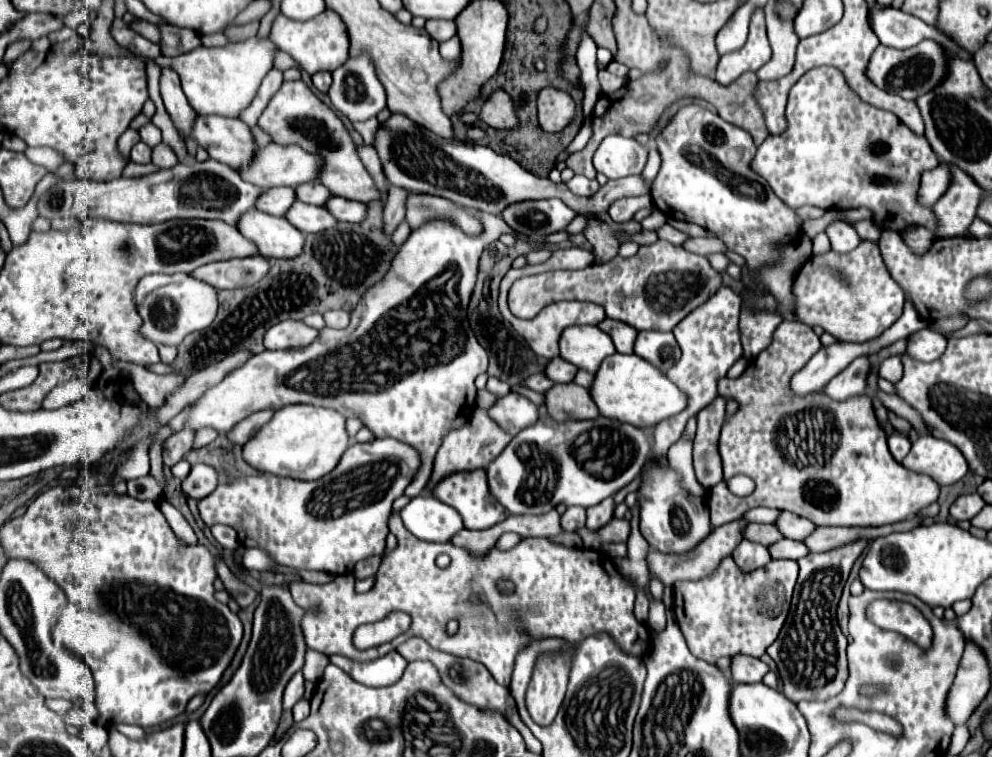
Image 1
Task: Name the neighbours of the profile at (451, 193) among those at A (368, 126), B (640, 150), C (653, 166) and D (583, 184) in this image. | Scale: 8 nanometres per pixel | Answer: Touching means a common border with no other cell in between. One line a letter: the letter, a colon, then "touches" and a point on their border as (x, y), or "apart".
A: touches (374, 133)
B: touches (625, 176)
C: touches (645, 178)
D: touches (578, 195)

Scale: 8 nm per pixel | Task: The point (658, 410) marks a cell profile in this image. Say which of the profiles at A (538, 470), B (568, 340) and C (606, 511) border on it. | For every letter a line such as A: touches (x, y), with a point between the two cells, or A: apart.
A: touches (625, 422)
B: touches (602, 362)
C: apart

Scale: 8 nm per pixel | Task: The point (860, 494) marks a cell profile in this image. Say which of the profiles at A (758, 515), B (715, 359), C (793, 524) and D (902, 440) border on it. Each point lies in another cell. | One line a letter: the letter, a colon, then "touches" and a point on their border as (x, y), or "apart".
A: touches (762, 506)
B: touches (718, 383)
C: touches (800, 515)
D: touches (890, 452)

